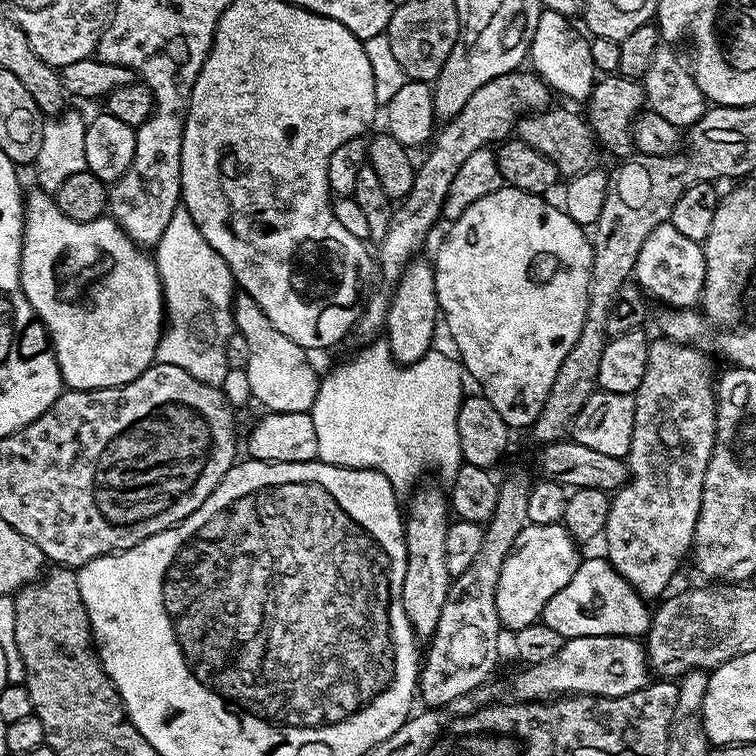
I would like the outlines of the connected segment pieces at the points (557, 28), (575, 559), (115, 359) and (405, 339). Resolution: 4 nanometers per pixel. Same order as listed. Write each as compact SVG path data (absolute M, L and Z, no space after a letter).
M547 10L542 12L541 17L538 18L537 29L534 30L530 68L553 93L561 92L562 95L569 96L572 100L584 102L592 94L592 85L596 83L598 73L594 66L589 37L579 27L576 29L572 23L569 17L557 12Z
M563 523L559 524L527 524L514 538L514 546L502 566L502 574L498 578L498 590L496 591L497 612L501 625L505 629L509 628L509 633L515 634L522 630L522 626L530 626L541 619L546 602L574 578L576 568L580 565L582 553L579 552L577 541L572 539L572 535L565 530Z
M43 190L27 193L24 205L24 245L22 258L19 262L20 288L24 292L24 299L32 308L35 319L44 323L44 330L48 333L50 347L56 354L56 361L60 367L60 377L71 390L102 390L103 388L117 388L134 382L145 372L151 364L156 363L156 351L160 345L160 338L166 327L166 309L164 307L164 287L156 269L156 261L140 245L130 239L119 224L107 215L102 215L94 221L74 221L68 218L57 206L55 199Z
M415 259L405 268L395 283L389 299L385 320L384 338L390 346L392 357L398 364L413 364L427 353L433 344L434 328L438 326L439 304L436 294L435 267Z

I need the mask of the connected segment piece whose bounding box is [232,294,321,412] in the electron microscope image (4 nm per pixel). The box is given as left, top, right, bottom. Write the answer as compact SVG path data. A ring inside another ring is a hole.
M240 294L233 299L232 323L244 335L250 349L250 362L246 362L242 376L248 379L248 388L252 391L253 398L258 403L265 404L263 407L269 412L311 412L320 390L321 377L316 376L316 368L308 361L309 353L305 348L286 338L286 334L278 330L274 322L270 322L270 318L266 318L262 306L258 306L252 296Z

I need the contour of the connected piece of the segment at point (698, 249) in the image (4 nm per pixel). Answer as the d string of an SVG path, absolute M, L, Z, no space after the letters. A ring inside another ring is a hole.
M661 222L657 228L650 230L650 238L646 238L646 242L642 242L642 251L638 253L634 280L653 301L655 301L654 299L661 300L659 303L669 308L696 308L704 295L705 278L704 250L697 241L678 234L678 230L674 230L671 222Z

